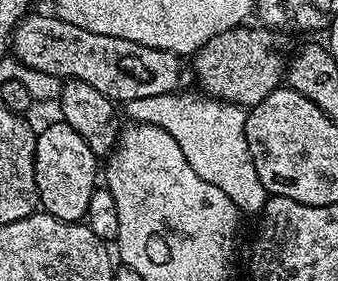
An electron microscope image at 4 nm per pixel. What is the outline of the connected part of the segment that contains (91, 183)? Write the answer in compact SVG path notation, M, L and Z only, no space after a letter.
M64 122L50 124L37 133L34 141L34 173L41 211L69 224L79 223L88 210L88 198L92 198L100 180L100 160L93 150Z

